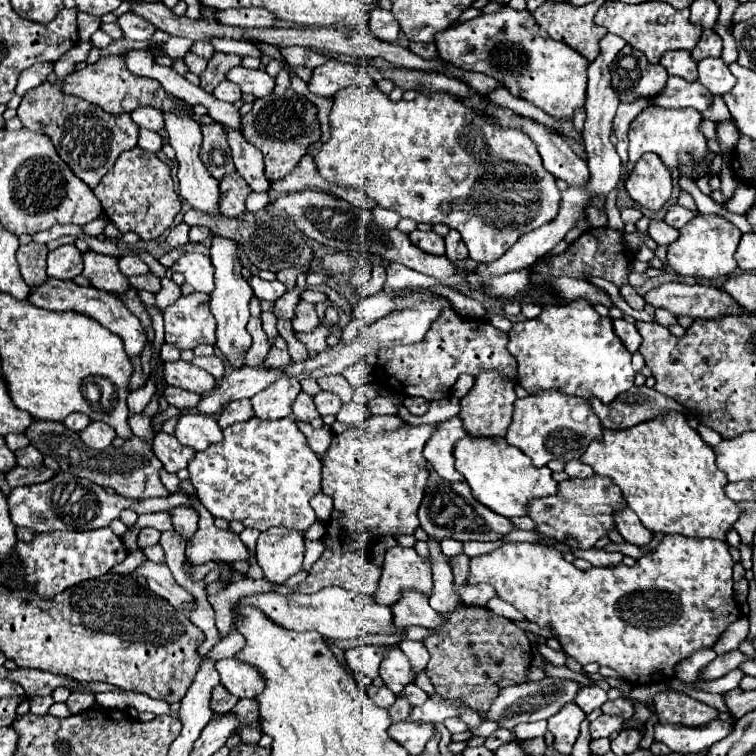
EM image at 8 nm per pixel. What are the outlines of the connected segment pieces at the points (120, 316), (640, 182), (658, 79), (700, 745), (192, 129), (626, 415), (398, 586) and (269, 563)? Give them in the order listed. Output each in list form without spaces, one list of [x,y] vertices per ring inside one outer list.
[[[49,278],[47,284],[43,284],[43,288],[37,288],[37,290],[33,290],[29,294],[29,302],[33,306],[47,308],[47,310],[75,310],[75,312],[83,312],[83,314],[99,320],[105,328],[109,328],[111,332],[115,332],[117,336],[121,336],[121,340],[125,342],[125,352],[127,352],[129,358],[141,356],[141,352],[149,344],[147,334],[143,332],[143,326],[141,326],[139,318],[117,296],[113,296],[109,292],[101,292],[101,290],[97,290],[93,286],[81,288],[75,282],[71,282],[71,280]]]
[[[647,152],[625,178],[625,190],[637,204],[659,210],[671,198],[671,172],[659,156]]]
[[[625,46],[611,62],[611,84],[619,92],[621,102],[639,98],[657,98],[667,82],[667,70],[661,64],[651,64],[643,52]]]
[[[713,720],[705,726],[673,726],[673,724],[655,724],[655,742],[663,742],[671,748],[671,752],[691,754],[709,748],[719,742],[723,736],[731,734],[733,720]]]
[[[163,114],[165,116],[165,130],[169,134],[169,144],[175,148],[177,152],[177,162],[179,162],[179,194],[181,198],[185,198],[189,202],[191,208],[201,210],[211,214],[213,218],[221,216],[219,212],[219,182],[207,172],[207,168],[203,168],[203,162],[199,160],[199,148],[201,148],[201,128],[199,124],[195,124],[195,120],[191,120],[187,114],[183,116],[171,116],[171,114]]]
[[[633,386],[611,404],[601,404],[601,400],[595,398],[589,398],[589,404],[597,414],[597,418],[601,420],[603,428],[619,428],[619,430],[631,428],[643,420],[655,418],[669,410],[687,414],[683,412],[683,408],[679,408],[679,404],[675,404],[675,400],[647,386]]]
[[[395,546],[385,552],[383,574],[379,580],[379,588],[375,592],[375,600],[379,604],[391,606],[399,600],[401,590],[419,590],[423,594],[431,594],[431,566],[429,560],[419,556],[415,548]]]
[[[269,528],[257,540],[257,564],[269,582],[285,582],[303,568],[303,534],[287,528]]]

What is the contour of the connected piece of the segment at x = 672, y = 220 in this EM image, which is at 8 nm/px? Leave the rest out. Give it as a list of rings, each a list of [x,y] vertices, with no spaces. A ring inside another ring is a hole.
[[[673,204],[673,206],[667,208],[667,214],[665,214],[663,220],[665,220],[667,224],[671,224],[673,228],[683,228],[683,226],[693,218],[693,216],[695,216],[693,212],[681,208],[679,204]]]

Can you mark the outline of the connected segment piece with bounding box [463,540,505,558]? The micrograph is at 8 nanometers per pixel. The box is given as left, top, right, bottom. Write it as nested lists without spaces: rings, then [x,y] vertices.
[[[503,540],[503,542],[497,542],[497,544],[487,544],[487,542],[465,542],[465,544],[463,544],[463,554],[467,554],[469,558],[471,558],[471,556],[479,556],[479,554],[487,554],[487,552],[499,548],[501,544],[505,544],[505,540]]]

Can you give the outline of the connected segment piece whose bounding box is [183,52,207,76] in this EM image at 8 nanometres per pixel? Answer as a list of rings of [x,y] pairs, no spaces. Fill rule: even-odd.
[[[187,52],[183,60],[185,60],[189,72],[193,72],[193,74],[197,74],[197,76],[199,76],[199,74],[205,70],[205,66],[207,66],[207,60],[203,60],[203,58],[199,58],[199,56],[191,54],[191,52]]]

